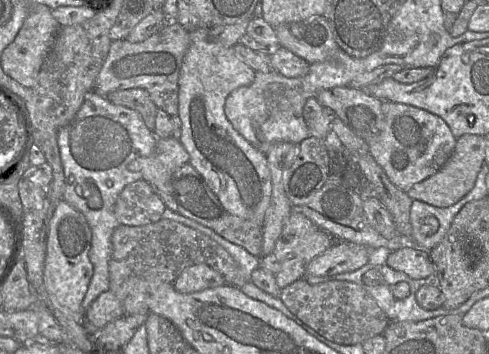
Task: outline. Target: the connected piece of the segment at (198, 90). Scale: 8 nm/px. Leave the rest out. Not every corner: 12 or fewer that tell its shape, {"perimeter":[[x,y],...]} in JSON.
{"perimeter":[[191,30],[179,140],[228,212],[263,223],[267,157],[234,129],[227,96],[255,71]]}

